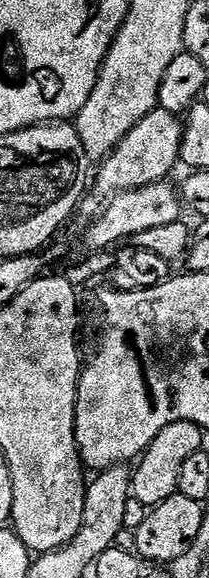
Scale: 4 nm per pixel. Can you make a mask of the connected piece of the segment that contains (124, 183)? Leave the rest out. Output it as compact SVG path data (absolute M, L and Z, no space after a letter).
M157 106L155 111L146 113L146 117L142 117L142 121L138 121L138 125L134 125L134 129L130 129L128 136L116 146L115 149L108 154L108 158L99 164L100 172L96 175L96 191L103 197L111 197L120 191L129 191L130 189L138 189L145 187L151 183L159 183L169 178L175 167L180 163L180 146L182 145L182 137L184 136L184 124L181 116L172 115L166 109Z

